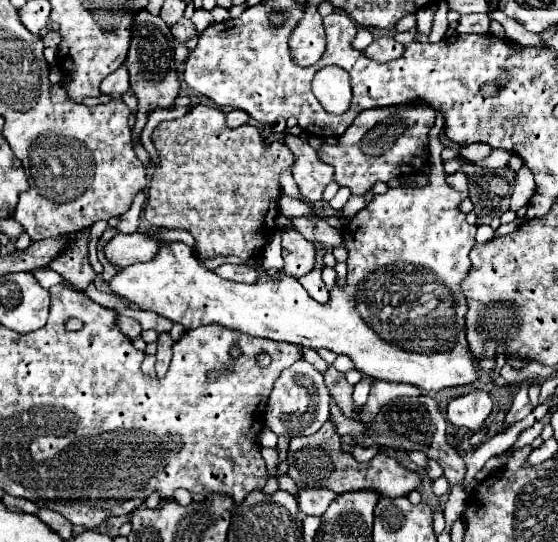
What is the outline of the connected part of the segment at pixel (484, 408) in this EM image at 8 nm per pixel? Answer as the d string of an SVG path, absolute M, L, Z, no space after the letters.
M472 391L470 395L452 399L446 417L454 427L466 427L470 431L476 431L490 415L490 411L492 411L490 395L486 391Z

